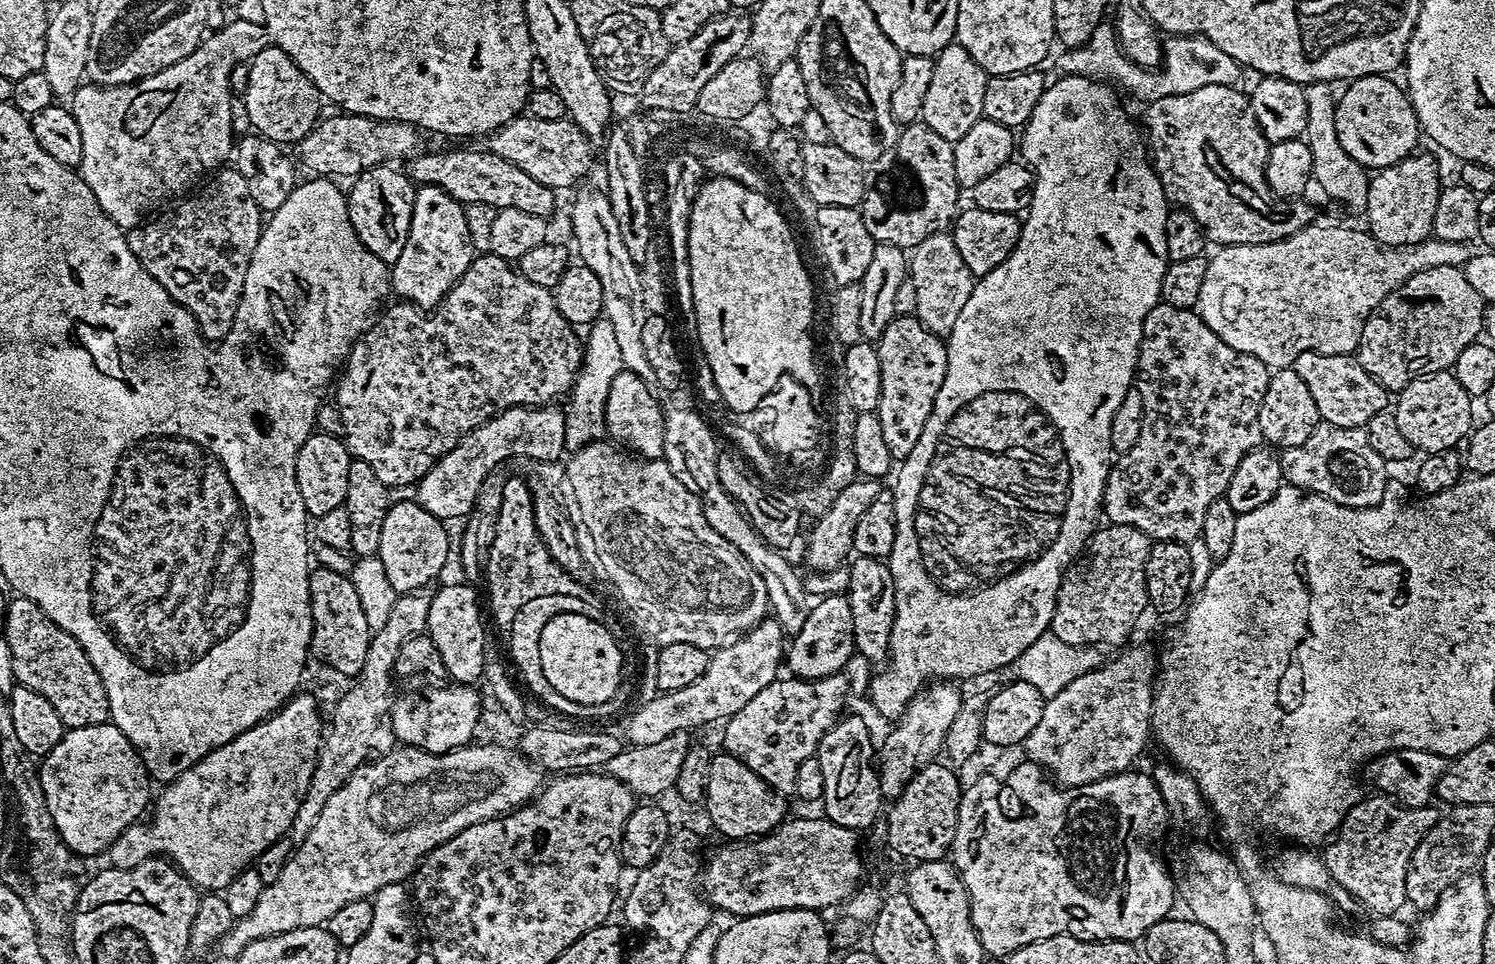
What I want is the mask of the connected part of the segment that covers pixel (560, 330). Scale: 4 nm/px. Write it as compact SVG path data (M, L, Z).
M480 254L472 261L472 265L462 274L460 281L450 289L442 298L442 302L431 309L416 324L418 309L416 305L407 302L396 302L393 308L388 308L379 313L378 319L369 327L368 331L356 341L351 352L347 353L339 373L340 385L336 388L334 403L336 409L342 414L342 426L344 427L343 441L348 446L353 457L366 466L374 469L378 479L386 485L389 490L404 488L415 485L429 472L441 456L445 456L464 436L469 436L478 426L492 419L498 412L504 412L508 408L526 408L529 406L548 406L560 395L568 394L572 390L576 373L581 364L582 340L576 337L577 329L562 318L562 314L556 305L556 297L549 289L542 286L534 286L534 282L526 282L526 278L509 261L500 256L491 254Z

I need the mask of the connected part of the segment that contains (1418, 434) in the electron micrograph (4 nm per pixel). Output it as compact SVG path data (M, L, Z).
M1445 370L1415 376L1395 397L1394 411L1402 435L1417 453L1439 454L1453 451L1471 433L1474 427L1472 404L1473 397L1462 390L1462 382L1458 382L1451 371Z

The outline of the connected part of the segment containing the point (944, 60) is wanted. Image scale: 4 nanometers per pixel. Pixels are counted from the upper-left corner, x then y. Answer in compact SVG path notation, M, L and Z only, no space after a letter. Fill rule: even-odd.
M958 43L948 44L935 57L934 74L926 90L926 102L922 102L922 123L930 126L934 134L955 141L974 126L983 117L982 98L986 94L986 82L989 75L974 62L974 58Z

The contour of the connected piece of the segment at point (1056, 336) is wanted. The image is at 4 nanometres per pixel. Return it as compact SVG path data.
M1061 75L1058 80L1045 87L1042 98L1038 100L1038 106L1034 108L1034 114L1030 114L1027 124L1024 125L1018 136L1018 152L1025 164L1031 168L1036 176L1036 185L1034 186L1034 198L1030 202L1026 215L1023 217L1020 226L1020 237L1006 262L1002 266L994 266L990 274L979 277L972 285L972 293L966 306L962 306L962 314L958 314L958 322L954 322L954 330L946 338L948 346L948 369L946 378L938 390L938 398L934 398L934 410L930 418L926 418L926 430L922 430L922 438L914 445L914 450L899 465L896 476L896 492L894 499L896 502L896 537L894 538L894 550L891 556L887 557L890 570L894 574L894 586L896 587L896 617L892 627L891 646L888 648L890 665L892 669L889 672L880 672L872 680L872 704L884 716L899 718L904 713L904 709L916 696L921 688L925 687L933 678L947 678L953 682L965 682L971 676L980 676L983 672L996 672L1007 669L1009 664L1013 664L1037 638L1043 636L1052 626L1052 615L1056 605L1056 595L1060 589L1060 583L1069 566L1073 564L1076 557L1084 551L1087 543L1092 538L1092 533L1098 527L1098 521L1102 516L1102 505L1104 503L1104 483L1108 477L1108 469L1114 460L1114 453L1110 446L1110 426L1114 422L1114 410L1122 406L1122 398L1126 398L1128 389L1133 387L1134 377L1136 374L1136 359L1140 353L1140 339L1144 336L1144 319L1146 314L1155 304L1161 303L1160 283L1166 274L1169 266L1168 251L1166 250L1166 218L1170 211L1170 205L1166 194L1162 190L1162 182L1156 175L1156 169L1151 163L1145 164L1124 164L1120 168L1120 148L1128 148L1136 140L1136 128L1128 121L1128 116L1124 113L1124 108L1120 105L1120 100L1111 92L1113 89L1107 83L1094 80L1084 76Z

